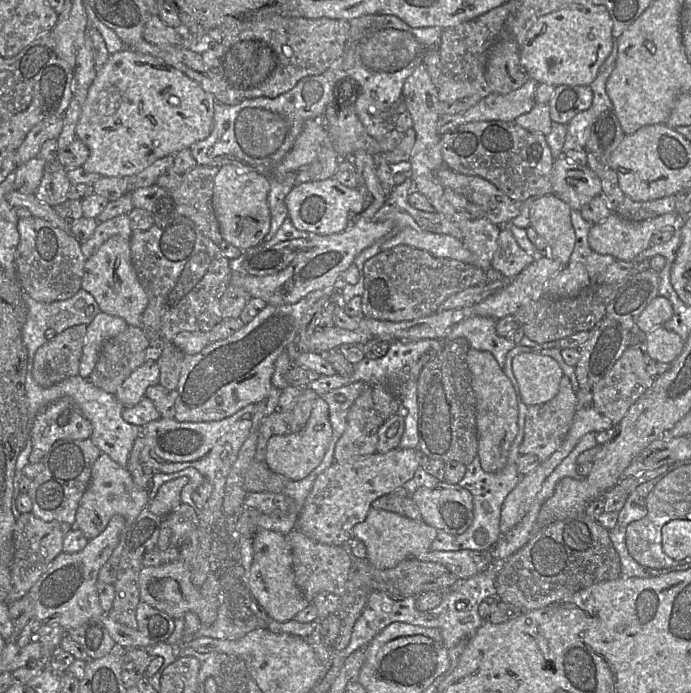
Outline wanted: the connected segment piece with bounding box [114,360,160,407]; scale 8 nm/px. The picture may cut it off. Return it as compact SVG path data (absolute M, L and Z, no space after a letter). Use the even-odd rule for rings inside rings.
M145 361L130 374L114 395L124 407L135 406L145 396L149 386L159 383L159 377L157 361Z

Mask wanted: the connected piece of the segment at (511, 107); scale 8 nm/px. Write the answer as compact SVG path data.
M528 79L520 88L507 94L490 93L465 112L443 115L437 123L440 136L446 132L470 122L480 121L514 121L526 114L536 104L535 91L538 83Z

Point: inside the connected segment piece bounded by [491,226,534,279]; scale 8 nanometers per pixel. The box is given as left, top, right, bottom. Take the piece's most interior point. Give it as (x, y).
(509, 259)

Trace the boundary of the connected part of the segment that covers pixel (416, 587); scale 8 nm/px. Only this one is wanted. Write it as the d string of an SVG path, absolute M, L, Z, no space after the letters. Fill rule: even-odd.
M352 554L351 560L355 562L355 565L351 565L345 592L340 597L340 607L336 613L340 620L340 632L332 647L335 652L341 652L349 645L355 622L361 615L372 592L385 593L389 598L396 601L403 600L426 592L423 585L432 582L443 574L449 573L448 569L442 564L421 561L416 558L405 559L397 566L389 569L378 569L367 558L359 559Z

